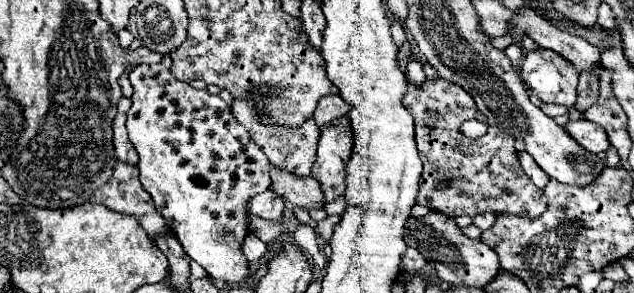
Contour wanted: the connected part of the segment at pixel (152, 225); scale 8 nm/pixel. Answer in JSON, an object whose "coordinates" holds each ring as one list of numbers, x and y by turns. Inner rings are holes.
{"coordinates":[[117,161,111,179,93,193,91,203,101,203,101,205,105,205,105,207,109,207,109,209,113,209,117,213,123,213,123,215,133,215,141,223,141,227,149,233,151,239,155,239,159,235,169,235,171,233,167,221,157,213,151,195,141,187,137,165,129,165,125,161]]}

